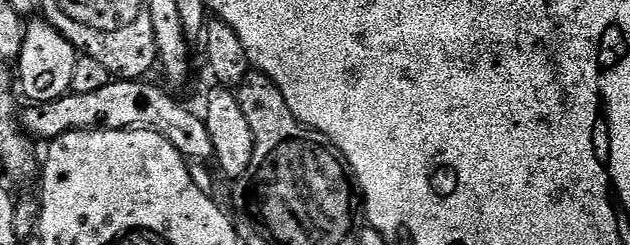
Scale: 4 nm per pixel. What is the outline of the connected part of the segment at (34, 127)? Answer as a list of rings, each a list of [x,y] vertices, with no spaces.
[[[110,80],[107,88],[99,88],[99,92],[72,92],[50,102],[29,104],[20,111],[19,121],[26,134],[34,139],[52,140],[63,136],[68,130],[91,130],[100,127],[102,130],[154,130],[163,140],[167,140],[180,152],[182,158],[193,162],[210,161],[213,158],[211,132],[207,132],[207,124],[200,113],[188,110],[177,98],[172,98],[161,86],[150,80]]]

